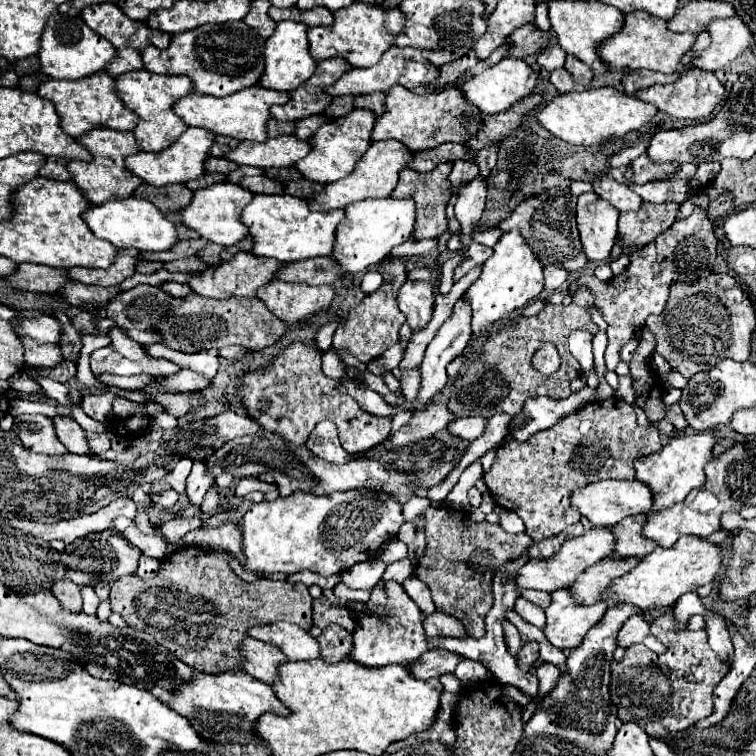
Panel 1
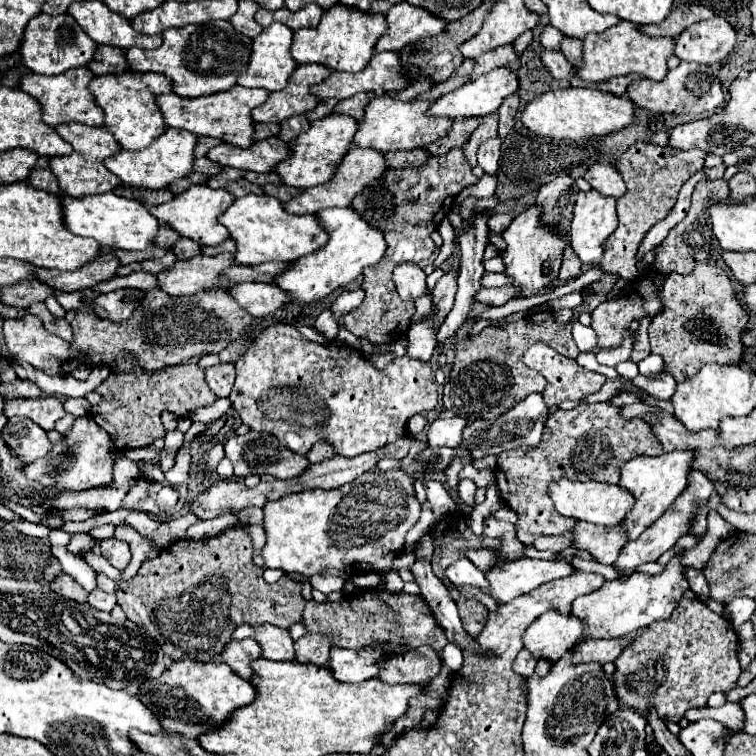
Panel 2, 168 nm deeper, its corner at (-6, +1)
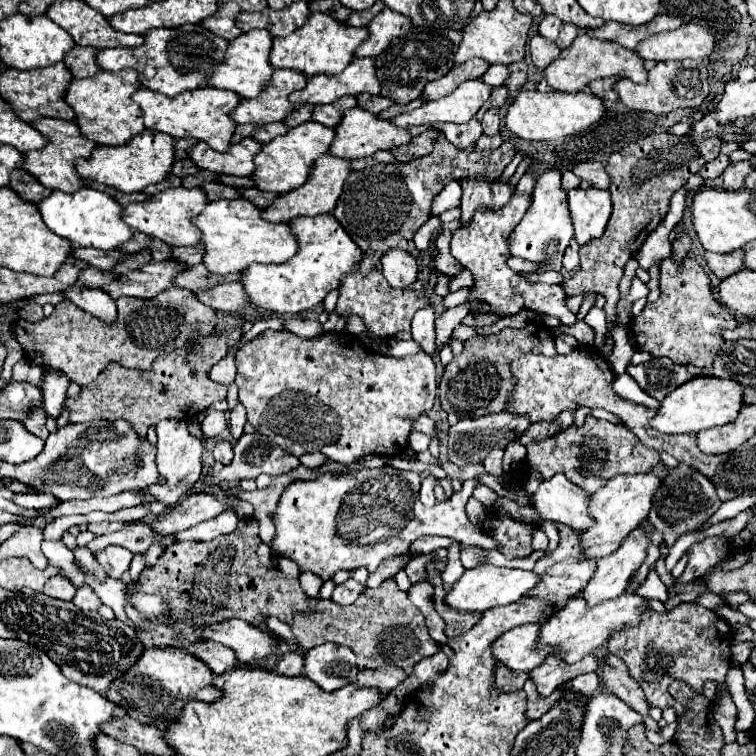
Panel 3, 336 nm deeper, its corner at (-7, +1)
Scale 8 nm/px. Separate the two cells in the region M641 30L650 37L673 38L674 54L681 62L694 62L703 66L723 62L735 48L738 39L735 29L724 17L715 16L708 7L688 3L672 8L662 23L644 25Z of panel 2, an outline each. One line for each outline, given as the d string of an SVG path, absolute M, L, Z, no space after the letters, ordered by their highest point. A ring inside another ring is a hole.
M680 4L672 8L667 18L659 24L644 25L641 27L643 33L650 37L678 37L684 29L694 23L716 17L713 11L702 5Z
M722 16L694 23L673 38L674 54L681 62L703 66L723 62L735 48L735 29Z

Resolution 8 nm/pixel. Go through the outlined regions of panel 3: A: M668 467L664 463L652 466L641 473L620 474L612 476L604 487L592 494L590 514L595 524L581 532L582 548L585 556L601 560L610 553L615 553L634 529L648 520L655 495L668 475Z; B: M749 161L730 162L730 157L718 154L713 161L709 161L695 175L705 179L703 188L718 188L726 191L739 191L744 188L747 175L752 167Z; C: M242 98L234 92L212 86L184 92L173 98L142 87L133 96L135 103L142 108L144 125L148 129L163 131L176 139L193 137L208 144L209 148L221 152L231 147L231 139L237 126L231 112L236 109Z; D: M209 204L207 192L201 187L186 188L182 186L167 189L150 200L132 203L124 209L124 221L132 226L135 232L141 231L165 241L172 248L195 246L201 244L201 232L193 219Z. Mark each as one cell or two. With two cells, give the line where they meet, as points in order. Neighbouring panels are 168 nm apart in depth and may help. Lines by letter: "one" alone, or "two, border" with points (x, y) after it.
A: one
B: two, border (729, 161), (720, 174), (705, 180)
C: one
D: one

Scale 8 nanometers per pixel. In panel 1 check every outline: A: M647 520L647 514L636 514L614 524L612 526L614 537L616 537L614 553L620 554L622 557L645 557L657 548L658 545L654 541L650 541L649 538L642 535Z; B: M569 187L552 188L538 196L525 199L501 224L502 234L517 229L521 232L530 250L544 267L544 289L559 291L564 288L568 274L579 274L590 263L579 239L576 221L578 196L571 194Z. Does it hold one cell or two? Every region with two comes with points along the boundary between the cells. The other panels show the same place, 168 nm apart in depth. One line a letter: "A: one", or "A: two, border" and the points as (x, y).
A: one
B: two, border (545, 268), (551, 265), (559, 265), (568, 273)

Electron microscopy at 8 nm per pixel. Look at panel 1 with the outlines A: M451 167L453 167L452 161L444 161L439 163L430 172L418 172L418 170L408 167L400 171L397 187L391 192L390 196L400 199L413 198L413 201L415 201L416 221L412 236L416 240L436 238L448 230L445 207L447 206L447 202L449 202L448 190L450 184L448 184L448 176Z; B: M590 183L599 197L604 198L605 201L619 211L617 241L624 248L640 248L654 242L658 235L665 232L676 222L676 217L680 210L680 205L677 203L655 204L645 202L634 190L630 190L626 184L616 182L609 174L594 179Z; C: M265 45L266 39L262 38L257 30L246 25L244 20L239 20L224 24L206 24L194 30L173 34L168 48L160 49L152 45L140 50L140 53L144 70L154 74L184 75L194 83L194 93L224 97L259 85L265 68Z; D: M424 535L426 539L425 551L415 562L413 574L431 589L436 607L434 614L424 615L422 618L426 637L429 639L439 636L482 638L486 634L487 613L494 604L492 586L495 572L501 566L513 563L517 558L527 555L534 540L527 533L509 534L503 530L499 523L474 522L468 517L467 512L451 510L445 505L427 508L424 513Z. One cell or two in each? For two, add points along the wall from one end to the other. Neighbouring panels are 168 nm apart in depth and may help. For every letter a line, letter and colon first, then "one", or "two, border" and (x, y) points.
A: one
B: two, border (643, 201), (639, 209), (619, 212)
C: one
D: two, border (436, 611), (443, 611), (455, 616), (464, 626), (467, 635)

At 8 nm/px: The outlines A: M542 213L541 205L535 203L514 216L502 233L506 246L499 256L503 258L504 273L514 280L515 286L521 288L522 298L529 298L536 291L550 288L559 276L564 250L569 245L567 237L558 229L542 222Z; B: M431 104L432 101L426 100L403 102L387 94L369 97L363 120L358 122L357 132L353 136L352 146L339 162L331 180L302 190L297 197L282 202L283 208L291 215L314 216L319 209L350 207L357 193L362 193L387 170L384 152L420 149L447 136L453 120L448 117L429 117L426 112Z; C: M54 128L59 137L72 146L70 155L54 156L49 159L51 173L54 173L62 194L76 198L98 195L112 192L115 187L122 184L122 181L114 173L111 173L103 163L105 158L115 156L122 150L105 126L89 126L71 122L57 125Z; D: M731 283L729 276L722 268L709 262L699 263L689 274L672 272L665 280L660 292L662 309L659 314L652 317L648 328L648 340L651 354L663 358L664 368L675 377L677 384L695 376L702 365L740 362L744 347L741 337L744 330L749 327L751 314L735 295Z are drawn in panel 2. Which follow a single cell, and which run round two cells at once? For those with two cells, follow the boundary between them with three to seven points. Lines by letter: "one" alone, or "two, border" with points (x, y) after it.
A: one
B: two, border (352, 146), (375, 148), (383, 152)
C: one
D: one

